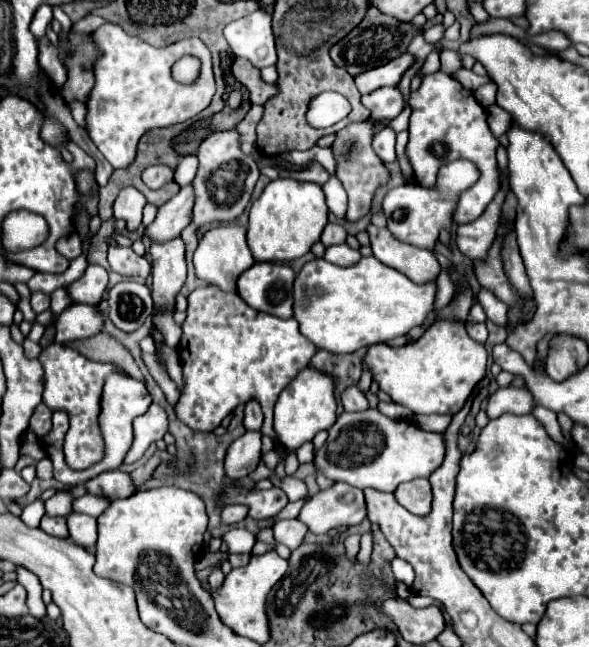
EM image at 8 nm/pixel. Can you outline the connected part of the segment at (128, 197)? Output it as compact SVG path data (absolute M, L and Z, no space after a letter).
M126 187L114 201L114 217L124 219L128 231L136 231L142 225L144 205L146 205L144 195L134 191L134 187Z

